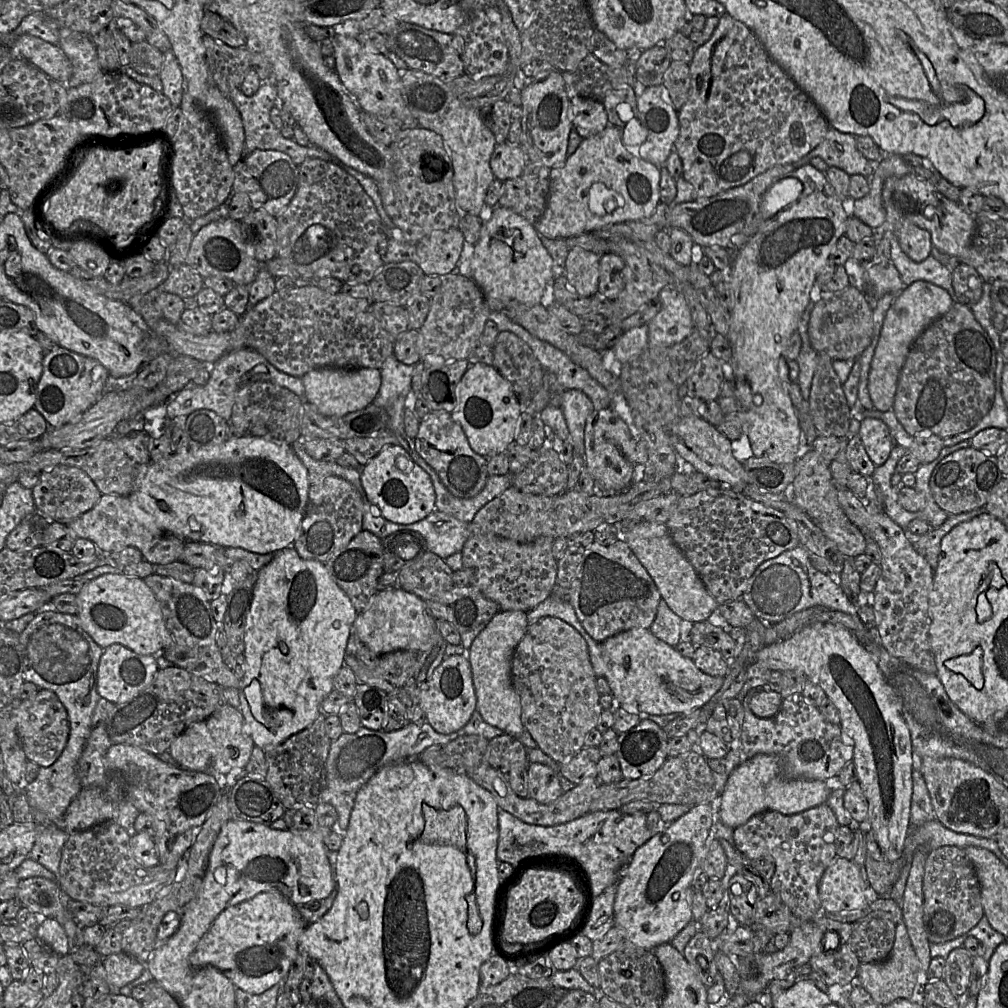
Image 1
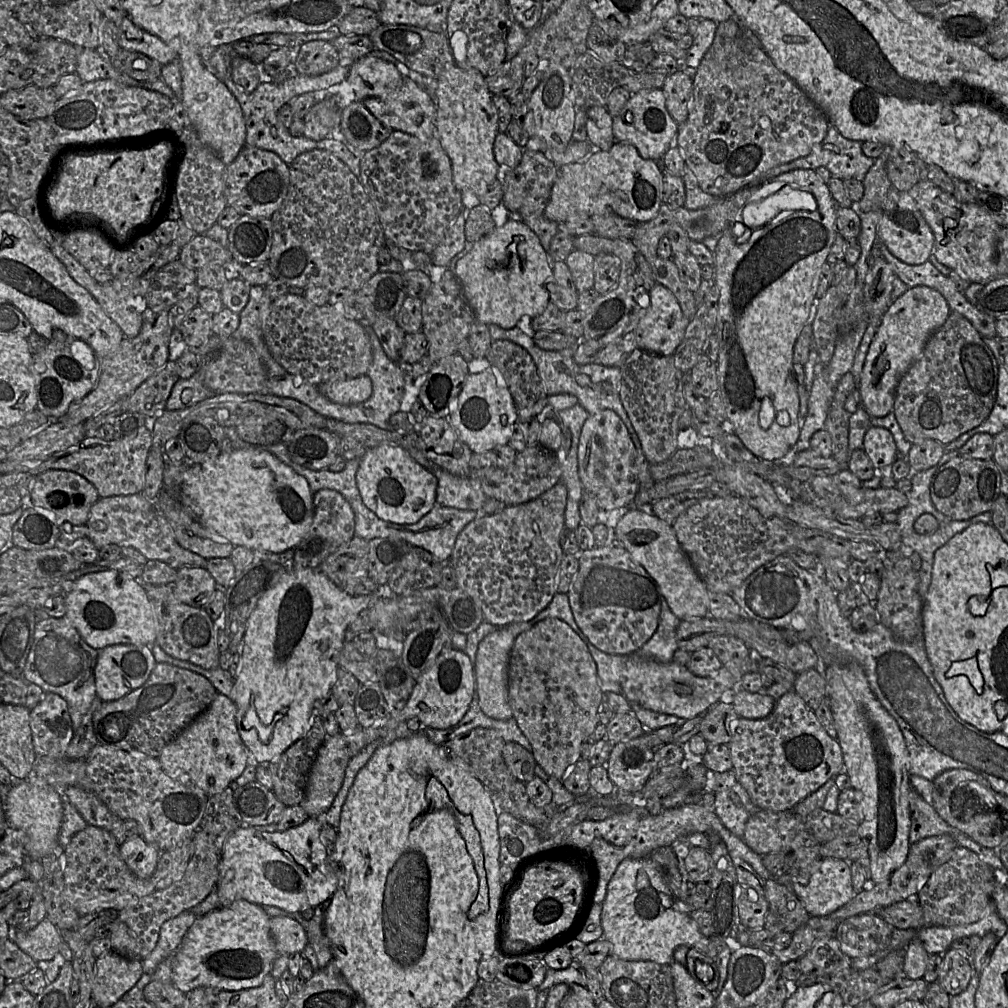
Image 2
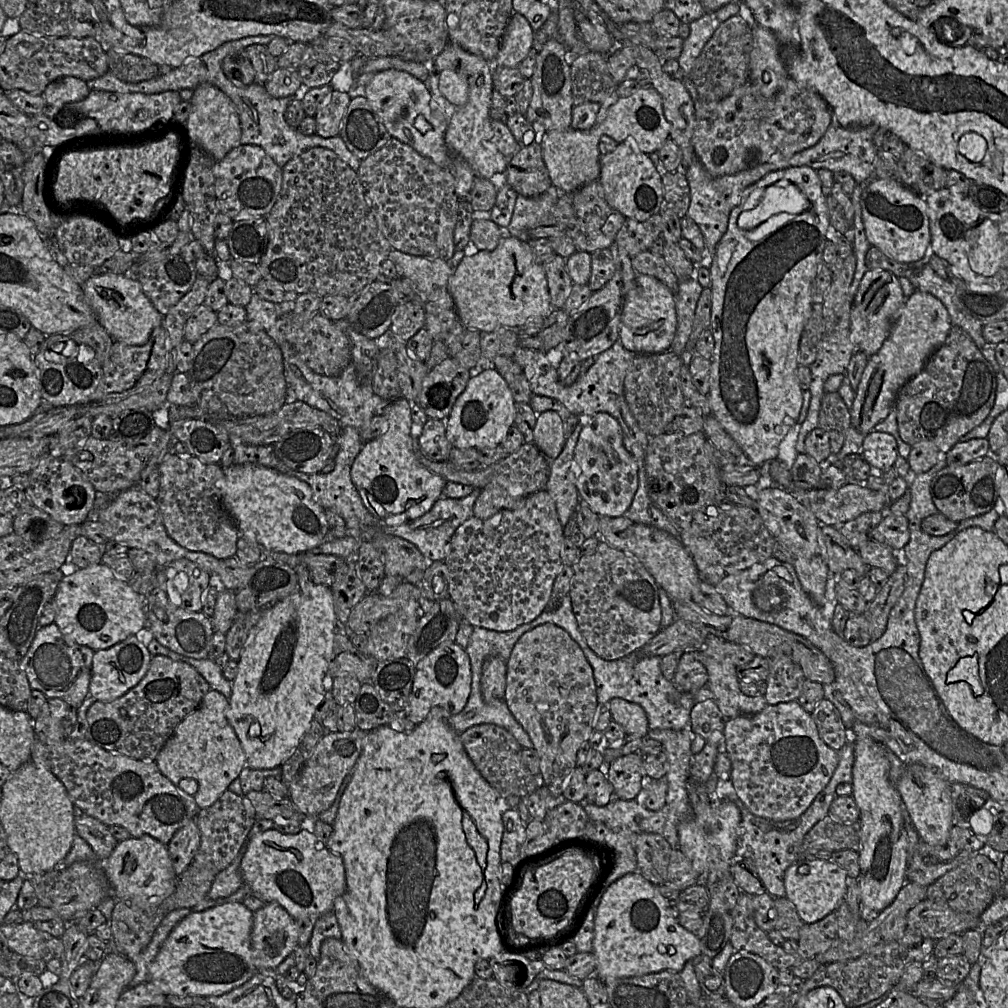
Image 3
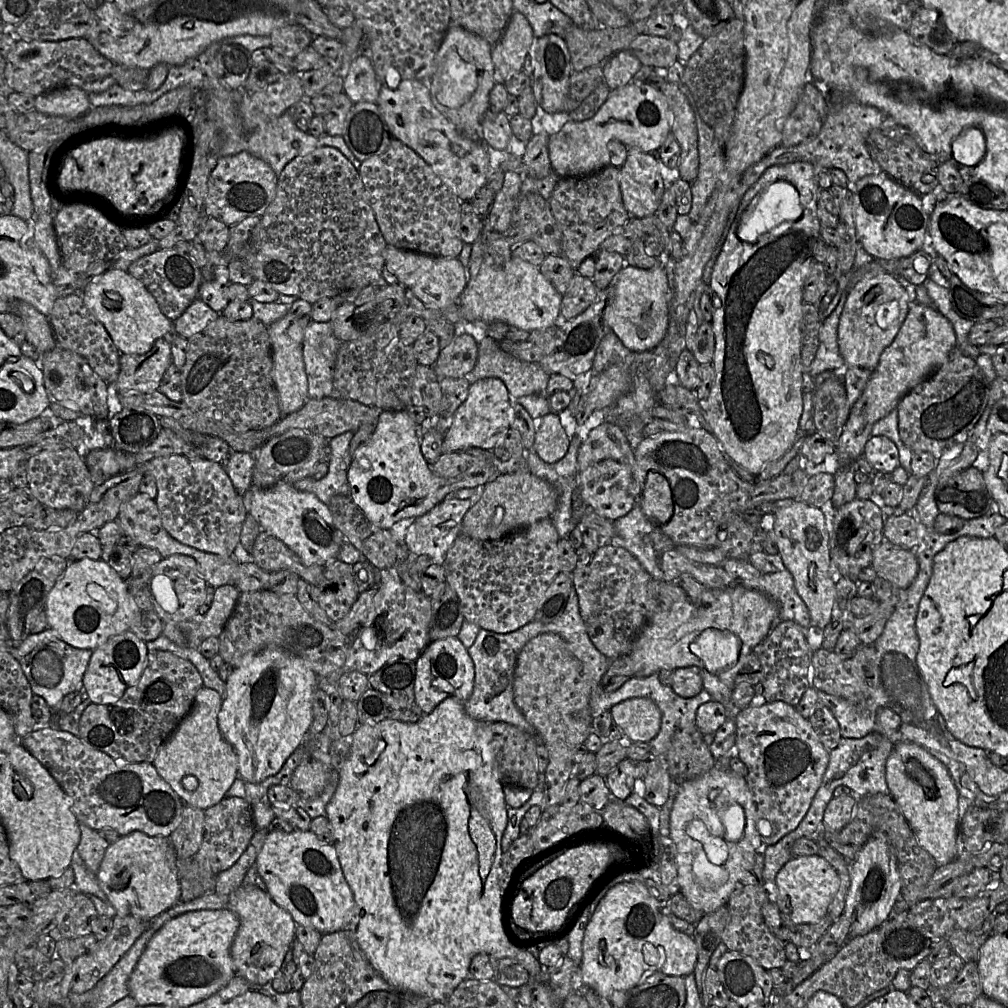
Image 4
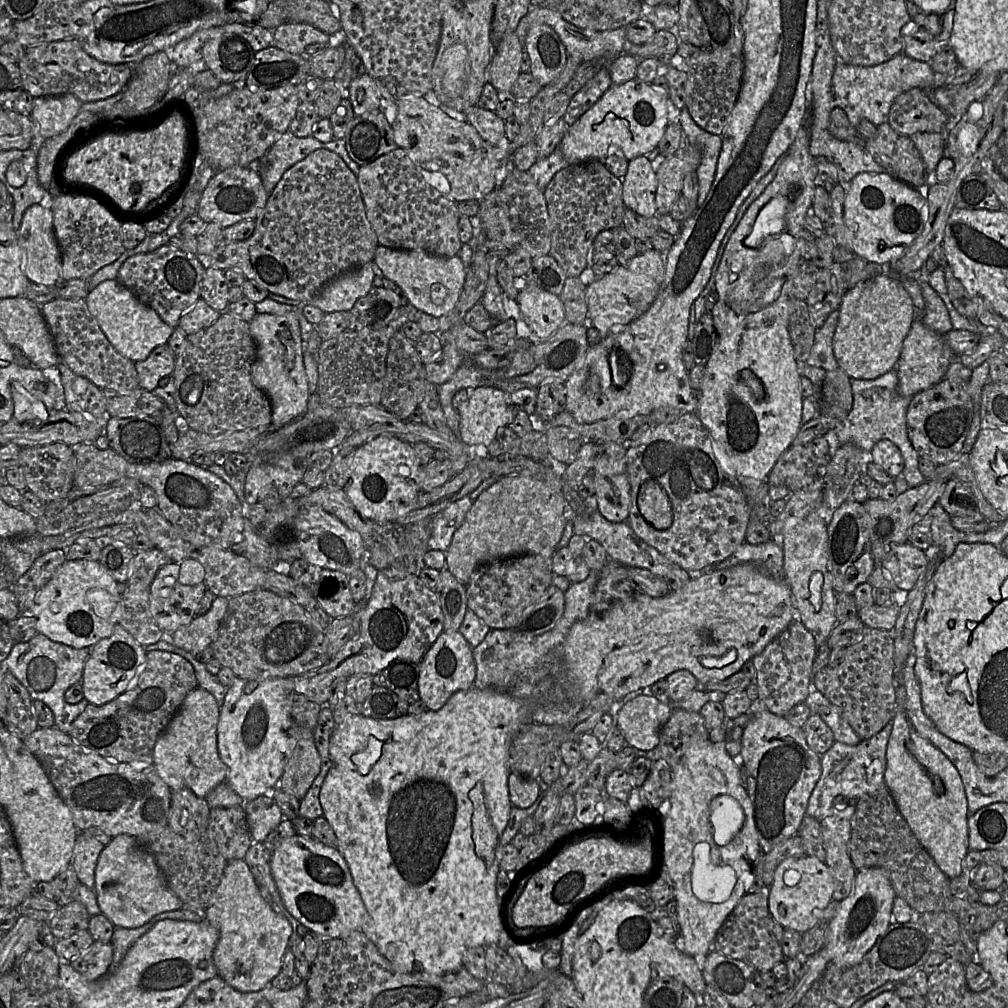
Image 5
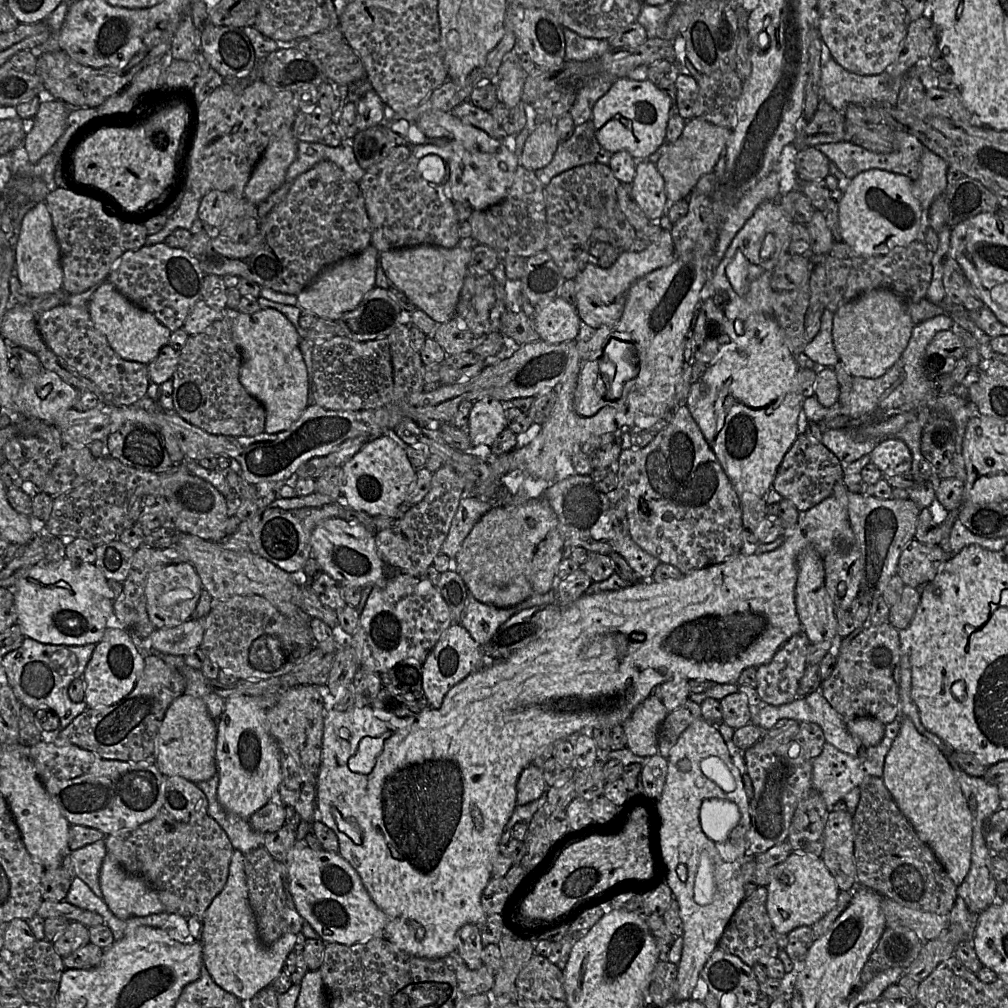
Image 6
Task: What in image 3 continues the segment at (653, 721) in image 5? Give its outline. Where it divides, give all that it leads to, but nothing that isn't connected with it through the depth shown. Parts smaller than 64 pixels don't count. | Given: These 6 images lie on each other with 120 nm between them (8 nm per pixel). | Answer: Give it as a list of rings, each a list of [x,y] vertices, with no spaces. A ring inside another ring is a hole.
[[[612,698],[609,701],[609,711],[612,720],[623,728],[628,737],[644,738],[647,736],[648,719],[640,705],[622,698]]]

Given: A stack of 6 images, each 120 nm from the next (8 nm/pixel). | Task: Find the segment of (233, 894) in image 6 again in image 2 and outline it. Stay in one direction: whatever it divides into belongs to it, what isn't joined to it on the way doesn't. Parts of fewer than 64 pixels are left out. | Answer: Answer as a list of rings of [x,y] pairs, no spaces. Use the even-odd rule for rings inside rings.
[[[270,917],[270,932],[278,955],[301,953],[308,944],[304,927],[289,917]]]

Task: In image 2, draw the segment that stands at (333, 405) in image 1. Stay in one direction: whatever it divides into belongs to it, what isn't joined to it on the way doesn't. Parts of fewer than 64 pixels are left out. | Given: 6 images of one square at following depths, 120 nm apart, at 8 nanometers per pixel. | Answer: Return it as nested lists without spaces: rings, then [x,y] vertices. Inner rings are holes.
[[[367,374],[348,380],[321,383],[318,388],[330,401],[342,405],[362,403],[373,392],[372,381]]]

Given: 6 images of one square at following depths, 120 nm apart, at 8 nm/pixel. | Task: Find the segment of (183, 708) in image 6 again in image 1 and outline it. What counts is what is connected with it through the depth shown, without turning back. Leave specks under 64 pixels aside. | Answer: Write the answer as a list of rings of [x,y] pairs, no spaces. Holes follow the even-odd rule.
[[[225,703],[205,720],[190,725],[171,743],[168,751],[175,764],[183,769],[219,776],[227,775],[233,770],[244,770],[254,746],[244,731],[240,709]]]

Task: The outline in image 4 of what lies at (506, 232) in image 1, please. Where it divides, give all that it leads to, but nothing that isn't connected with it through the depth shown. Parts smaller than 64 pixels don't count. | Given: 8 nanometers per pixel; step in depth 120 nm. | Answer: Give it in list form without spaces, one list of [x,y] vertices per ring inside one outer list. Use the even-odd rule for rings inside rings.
[[[485,253],[479,273],[468,280],[457,305],[462,318],[469,324],[488,325],[502,321],[509,326],[531,332],[559,323],[562,297],[539,267],[516,257],[505,267],[497,267],[493,258]]]

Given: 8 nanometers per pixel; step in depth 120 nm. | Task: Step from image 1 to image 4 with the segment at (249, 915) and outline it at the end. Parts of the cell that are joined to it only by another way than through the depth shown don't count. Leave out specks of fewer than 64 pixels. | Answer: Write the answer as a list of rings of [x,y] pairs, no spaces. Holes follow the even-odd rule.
[[[230,908],[199,910],[167,921],[149,940],[128,981],[129,995],[141,1006],[187,1007],[198,1003],[226,986],[236,975],[231,945],[239,929],[237,915]]]

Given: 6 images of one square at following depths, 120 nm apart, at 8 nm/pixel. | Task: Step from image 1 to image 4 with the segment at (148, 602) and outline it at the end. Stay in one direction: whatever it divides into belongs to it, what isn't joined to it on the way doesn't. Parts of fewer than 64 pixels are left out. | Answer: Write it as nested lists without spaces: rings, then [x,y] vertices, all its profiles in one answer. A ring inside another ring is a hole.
[[[83,558],[68,563],[48,594],[45,613],[48,628],[54,630],[64,642],[92,651],[111,637],[130,629],[135,606],[124,579],[107,563],[101,559]]]

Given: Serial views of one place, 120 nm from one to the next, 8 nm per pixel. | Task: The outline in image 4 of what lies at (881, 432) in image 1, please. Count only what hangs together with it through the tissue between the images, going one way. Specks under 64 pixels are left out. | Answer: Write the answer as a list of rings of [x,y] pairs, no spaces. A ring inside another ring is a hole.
[[[883,435],[870,437],[865,445],[863,456],[878,472],[892,474],[900,466],[897,445]]]

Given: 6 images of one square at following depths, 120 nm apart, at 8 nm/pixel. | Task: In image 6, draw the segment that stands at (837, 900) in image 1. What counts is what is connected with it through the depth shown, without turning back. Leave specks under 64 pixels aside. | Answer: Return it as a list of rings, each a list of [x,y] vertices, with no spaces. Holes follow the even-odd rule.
[[[792,852],[788,858],[768,871],[766,910],[776,932],[787,935],[800,926],[813,926],[832,911],[840,890],[821,857]],[[781,875],[789,876],[788,884],[780,881]]]

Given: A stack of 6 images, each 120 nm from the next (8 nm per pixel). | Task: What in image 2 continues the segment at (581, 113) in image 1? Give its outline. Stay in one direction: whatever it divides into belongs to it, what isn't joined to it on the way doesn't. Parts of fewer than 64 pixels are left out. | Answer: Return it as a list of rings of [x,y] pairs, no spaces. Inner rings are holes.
[[[593,106],[587,112],[587,141],[595,148],[610,150],[616,142],[612,130],[612,116],[606,107]]]

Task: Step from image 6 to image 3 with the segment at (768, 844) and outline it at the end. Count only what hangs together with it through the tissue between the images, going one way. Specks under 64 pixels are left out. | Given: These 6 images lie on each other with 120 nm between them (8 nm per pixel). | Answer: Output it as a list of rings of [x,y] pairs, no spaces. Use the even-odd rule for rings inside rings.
[[[798,700],[768,704],[759,713],[730,718],[723,732],[738,797],[751,813],[772,821],[800,817],[828,784],[839,762],[838,752],[821,739],[811,713]]]

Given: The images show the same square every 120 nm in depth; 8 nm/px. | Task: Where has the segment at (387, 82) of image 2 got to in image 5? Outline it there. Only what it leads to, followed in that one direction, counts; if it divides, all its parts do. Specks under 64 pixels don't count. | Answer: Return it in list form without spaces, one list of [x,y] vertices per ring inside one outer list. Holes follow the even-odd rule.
[[[406,94],[397,101],[398,113],[393,121],[393,137],[398,147],[407,151],[413,162],[431,172],[442,173],[450,183],[450,197],[455,202],[481,201],[496,189],[496,173],[500,167],[487,143],[466,121],[464,114],[453,118],[424,96]]]

